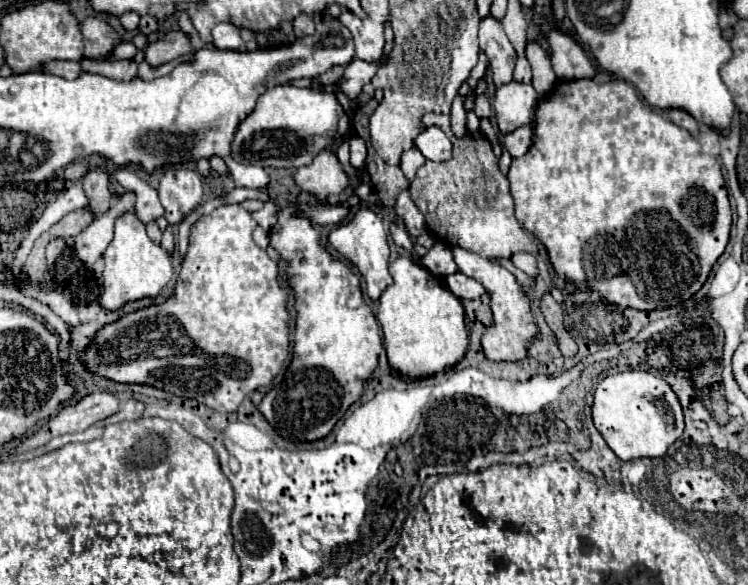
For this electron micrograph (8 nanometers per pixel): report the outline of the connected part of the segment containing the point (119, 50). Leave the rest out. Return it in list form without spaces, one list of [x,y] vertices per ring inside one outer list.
[[[124,42],[124,44],[116,46],[116,52],[112,54],[112,58],[110,58],[110,60],[122,60],[122,58],[132,60],[132,58],[136,56],[136,52],[138,52],[138,48],[136,48],[132,42]]]

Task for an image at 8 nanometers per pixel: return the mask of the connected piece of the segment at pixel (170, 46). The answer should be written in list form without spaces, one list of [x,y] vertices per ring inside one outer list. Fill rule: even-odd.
[[[168,32],[164,38],[148,44],[144,48],[144,56],[146,56],[146,62],[150,66],[160,66],[160,64],[170,62],[170,60],[174,60],[186,52],[192,52],[190,40],[184,32]]]

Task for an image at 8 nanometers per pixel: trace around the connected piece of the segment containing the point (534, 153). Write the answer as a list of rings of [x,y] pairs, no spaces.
[[[618,78],[606,84],[596,84],[594,80],[556,82],[554,90],[548,94],[544,104],[536,106],[534,124],[536,124],[534,144],[522,158],[512,160],[508,180],[510,180],[510,192],[514,196],[514,204],[516,204],[518,222],[546,246],[556,274],[576,286],[584,284],[590,290],[596,290],[602,298],[622,308],[658,310],[658,308],[678,306],[686,302],[688,298],[692,298],[704,286],[712,266],[722,256],[730,240],[732,210],[730,210],[728,190],[726,190],[726,182],[720,170],[720,162],[714,156],[702,154],[698,140],[694,140],[686,130],[678,128],[676,124],[666,120],[656,110],[650,110],[648,104],[638,96],[634,86]]]

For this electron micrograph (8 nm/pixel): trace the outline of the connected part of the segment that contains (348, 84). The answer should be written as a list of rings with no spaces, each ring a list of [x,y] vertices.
[[[354,58],[344,70],[342,82],[338,82],[338,90],[342,94],[346,94],[350,100],[356,100],[360,96],[364,84],[368,84],[372,80],[372,76],[376,74],[376,68],[378,68],[378,64],[368,64],[364,60]]]

